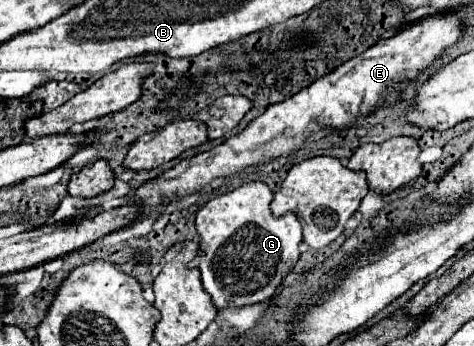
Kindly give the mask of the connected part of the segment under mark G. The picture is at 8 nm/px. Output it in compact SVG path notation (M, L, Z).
M252 181L252 183L244 183L242 187L230 193L214 197L196 213L200 255L190 263L190 267L200 269L202 285L218 309L246 307L246 305L268 301L270 297L276 295L284 277L294 269L300 257L298 245L302 241L302 225L298 223L294 213L288 213L282 219L274 219L270 211L270 201L272 201L272 191L264 183Z

